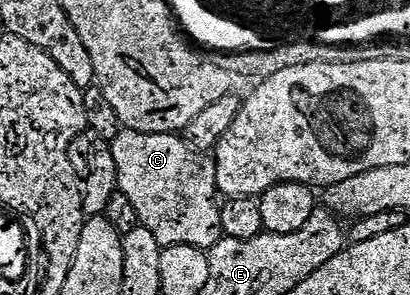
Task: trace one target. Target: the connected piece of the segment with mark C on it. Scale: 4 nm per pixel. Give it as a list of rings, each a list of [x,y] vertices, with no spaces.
[[[125,128],[110,142],[110,151],[116,160],[118,190],[135,205],[141,225],[156,236],[162,247],[194,246],[198,250],[209,251],[223,238],[218,177],[214,159],[209,153],[195,150],[185,137],[178,134],[145,134]]]

